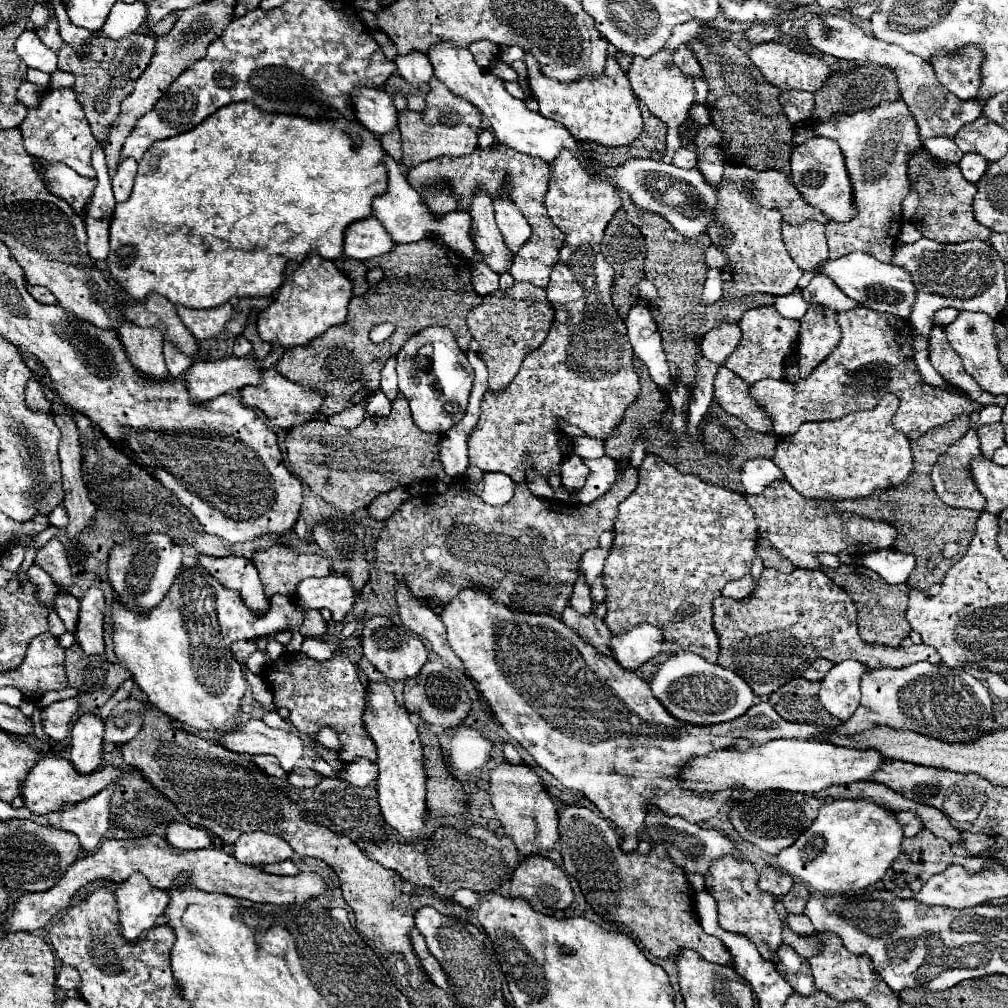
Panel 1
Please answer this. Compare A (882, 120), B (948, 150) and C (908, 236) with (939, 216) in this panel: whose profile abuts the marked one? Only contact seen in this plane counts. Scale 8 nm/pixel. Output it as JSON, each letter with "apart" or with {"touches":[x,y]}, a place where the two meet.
{"A":{"touches":[908,165]},"B":{"touches":[935,160]},"C":{"touches":[916,229]}}

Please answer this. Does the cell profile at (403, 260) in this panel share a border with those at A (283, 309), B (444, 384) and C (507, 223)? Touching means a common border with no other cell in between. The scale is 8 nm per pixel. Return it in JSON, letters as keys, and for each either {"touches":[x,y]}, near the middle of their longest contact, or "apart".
{"A":{"touches":[317,336]},"B":{"touches":[428,327]},"C":"apart"}

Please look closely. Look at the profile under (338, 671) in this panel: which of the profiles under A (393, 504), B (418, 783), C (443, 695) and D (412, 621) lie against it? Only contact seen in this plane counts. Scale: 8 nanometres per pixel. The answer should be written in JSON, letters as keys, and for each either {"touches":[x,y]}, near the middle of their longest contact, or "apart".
{"A":"apart","B":{"touches":[363,724]},"C":"apart","D":"apart"}

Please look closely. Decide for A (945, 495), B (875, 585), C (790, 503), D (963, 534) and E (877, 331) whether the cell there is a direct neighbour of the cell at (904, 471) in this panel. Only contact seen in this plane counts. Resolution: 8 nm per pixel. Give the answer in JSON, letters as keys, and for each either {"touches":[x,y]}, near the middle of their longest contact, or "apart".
{"A":"apart","B":"apart","C":{"touches":[807,496]},"D":{"touches":[888,487]},"E":{"touches":[858,411]}}

